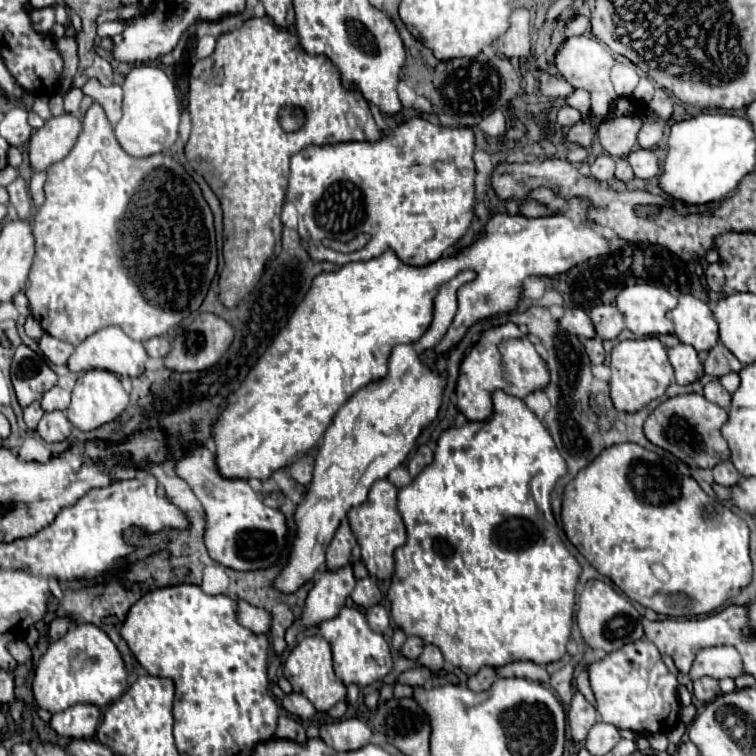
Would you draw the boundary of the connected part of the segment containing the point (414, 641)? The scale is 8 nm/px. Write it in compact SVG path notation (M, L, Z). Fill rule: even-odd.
M409 636L407 640L405 640L405 644L401 646L401 654L405 656L405 658L409 658L409 660L417 660L419 656L421 656L421 652L423 652L423 642L421 642L421 638L417 638L417 636Z

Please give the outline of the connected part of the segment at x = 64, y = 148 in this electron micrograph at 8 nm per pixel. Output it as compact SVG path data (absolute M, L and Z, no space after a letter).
M71 114L51 118L33 132L29 140L29 162L33 172L43 172L63 160L81 132L81 120Z

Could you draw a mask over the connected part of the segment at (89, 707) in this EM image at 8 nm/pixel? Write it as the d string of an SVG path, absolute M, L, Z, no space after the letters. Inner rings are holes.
M75 704L53 714L51 728L63 738L93 738L101 712L93 704Z

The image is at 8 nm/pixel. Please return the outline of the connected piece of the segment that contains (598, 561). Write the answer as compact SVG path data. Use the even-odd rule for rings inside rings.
M633 442L605 448L565 486L561 522L571 544L599 574L611 578L631 600L663 616L711 614L751 582L747 524L727 506L707 496L691 476L681 476L671 460L659 458ZM653 564L661 564L661 578L653 572Z

